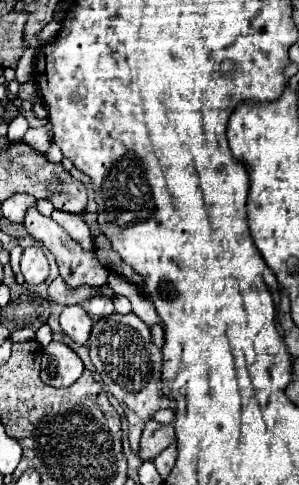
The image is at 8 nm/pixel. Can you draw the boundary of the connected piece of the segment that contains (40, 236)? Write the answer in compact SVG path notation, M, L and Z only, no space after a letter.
M32 206L32 208L26 210L22 224L24 224L24 228L28 230L28 234L30 234L32 238L40 240L40 242L56 256L58 268L60 268L60 276L66 280L66 284L68 284L70 288L76 288L76 286L80 286L80 284L90 284L90 286L102 286L102 284L106 284L106 280L108 280L108 270L98 262L96 254L82 250L82 248L62 230L62 226L60 226L58 222L54 222L50 216L42 216L42 214L36 210L36 206Z

